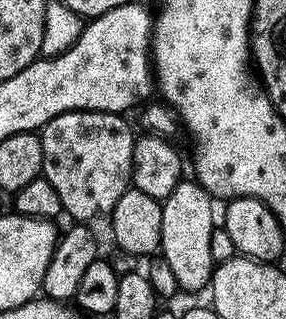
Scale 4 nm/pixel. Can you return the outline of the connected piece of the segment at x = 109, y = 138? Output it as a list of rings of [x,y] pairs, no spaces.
[[[74,111],[63,113],[39,130],[44,160],[43,177],[58,191],[67,216],[80,223],[111,214],[112,208],[132,185],[134,132],[118,113]]]

